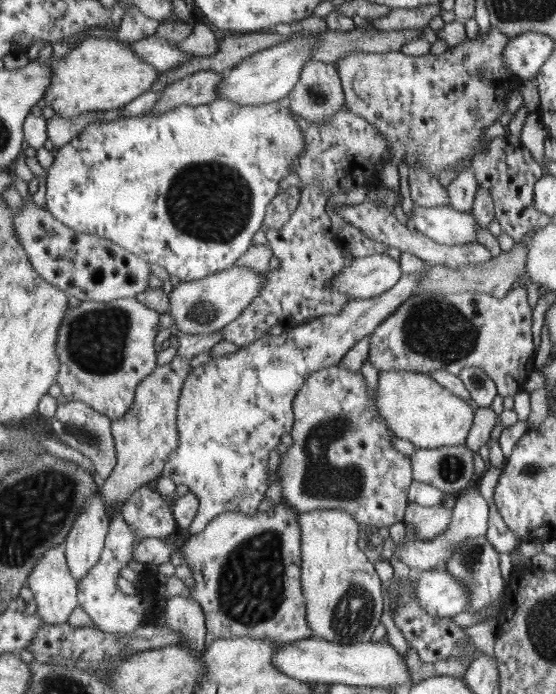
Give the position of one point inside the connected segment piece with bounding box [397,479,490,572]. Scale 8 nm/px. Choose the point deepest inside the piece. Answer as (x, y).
(470, 513)

